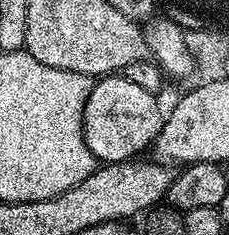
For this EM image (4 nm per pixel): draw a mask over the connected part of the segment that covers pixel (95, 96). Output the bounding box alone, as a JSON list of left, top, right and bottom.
[83,76,163,163]

